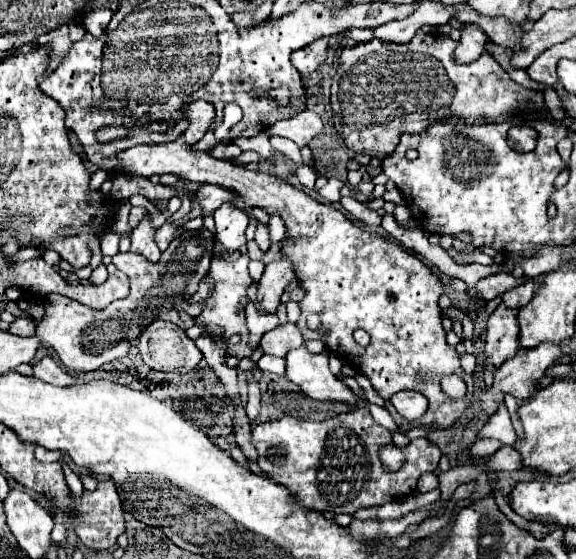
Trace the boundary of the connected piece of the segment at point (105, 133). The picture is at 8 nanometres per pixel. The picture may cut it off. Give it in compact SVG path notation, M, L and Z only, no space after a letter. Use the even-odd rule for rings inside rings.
M102 127L96 135L98 135L96 137L98 141L110 141L110 139L116 139L116 137L126 137L122 127Z

